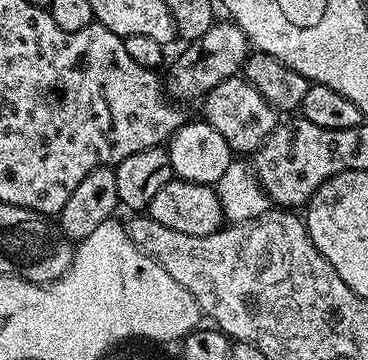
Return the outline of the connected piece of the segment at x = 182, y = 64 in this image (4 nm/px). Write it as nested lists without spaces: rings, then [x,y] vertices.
[[[230,20],[216,21],[209,28],[209,32],[199,38],[190,39],[184,46],[187,47],[176,56],[171,67],[166,67],[168,70],[167,74],[165,73],[166,89],[183,104],[188,104],[193,98],[203,99],[209,91],[217,88],[217,84],[221,84],[221,80],[236,77],[247,62],[249,53],[245,32],[236,22]]]

